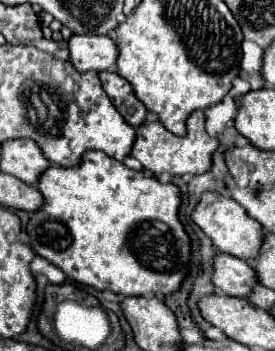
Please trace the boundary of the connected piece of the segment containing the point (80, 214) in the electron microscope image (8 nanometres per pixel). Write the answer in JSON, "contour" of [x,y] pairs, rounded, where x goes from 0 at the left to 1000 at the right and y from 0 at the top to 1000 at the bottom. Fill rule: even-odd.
{"contour":[[[309,433],[280,479],[171,479],[135,519],[156,553],[156,581],[142,598],[105,610],[91,644],[105,701],[127,724],[178,741],[229,769],[244,798],[273,798],[353,826],[404,826],[440,843],[513,843],[513,838],[629,838],[651,826],[665,786],[687,769],[687,678],[665,638],[644,621],[644,593],[658,581],[651,536],[622,519],[593,524],[571,507],[535,507],[520,490],[491,490],[418,450],[375,433]]]}

